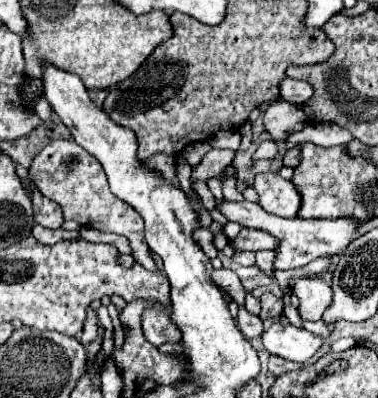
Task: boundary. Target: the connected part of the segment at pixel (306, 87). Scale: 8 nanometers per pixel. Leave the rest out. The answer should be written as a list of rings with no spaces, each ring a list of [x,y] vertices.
[[[283,78],[279,82],[279,94],[283,100],[293,102],[293,104],[303,104],[307,102],[307,98],[311,98],[311,84],[301,82],[301,80],[291,80],[291,78]]]

